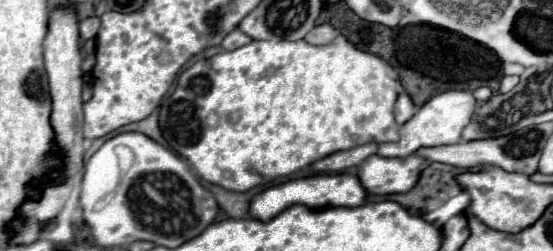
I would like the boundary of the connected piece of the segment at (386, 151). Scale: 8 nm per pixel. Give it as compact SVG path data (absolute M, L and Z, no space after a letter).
M446 91L434 95L416 111L412 119L408 119L400 127L400 139L396 143L380 143L378 153L382 157L408 157L416 153L420 147L440 147L440 145L460 143L462 139L460 133L468 125L468 119L472 117L474 109L476 109L476 99L470 91Z

